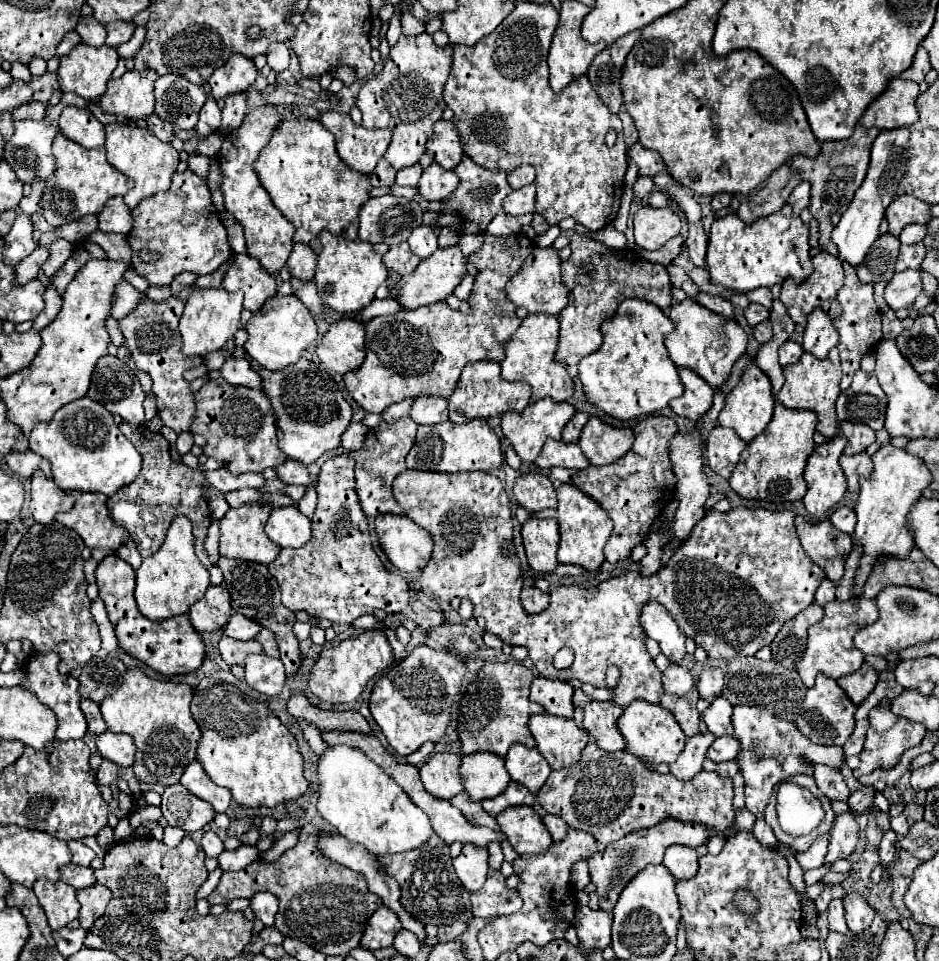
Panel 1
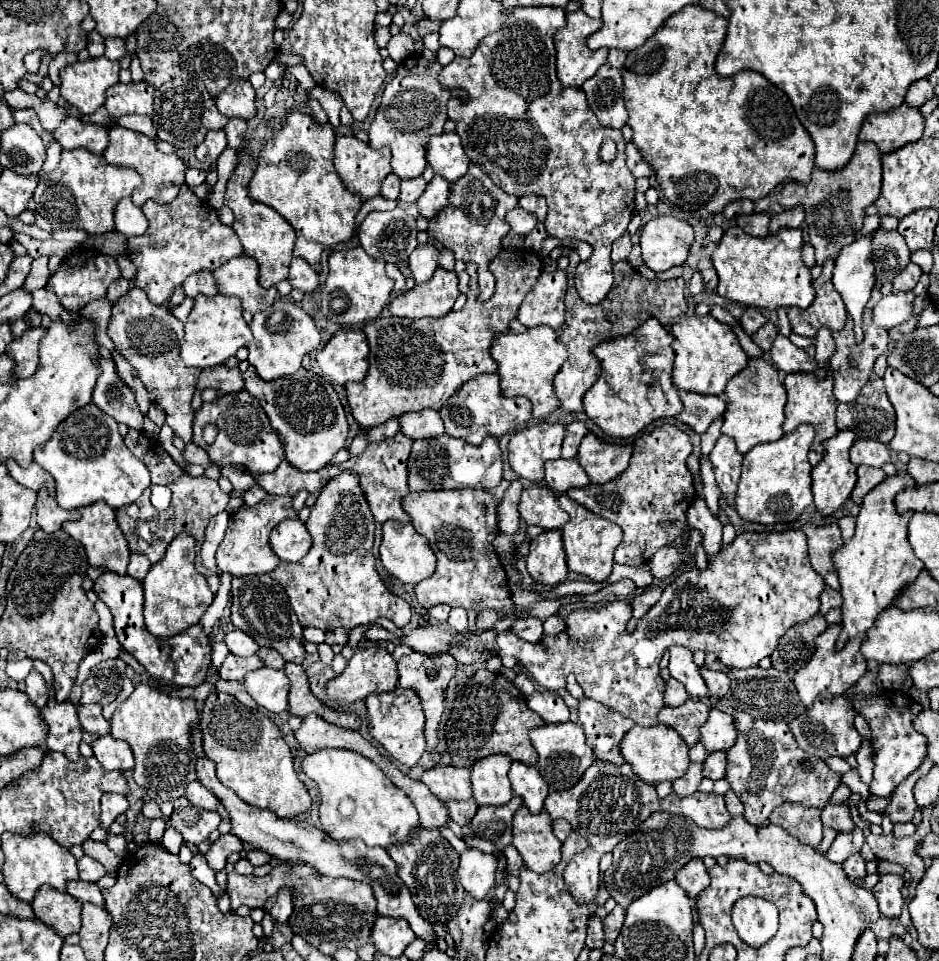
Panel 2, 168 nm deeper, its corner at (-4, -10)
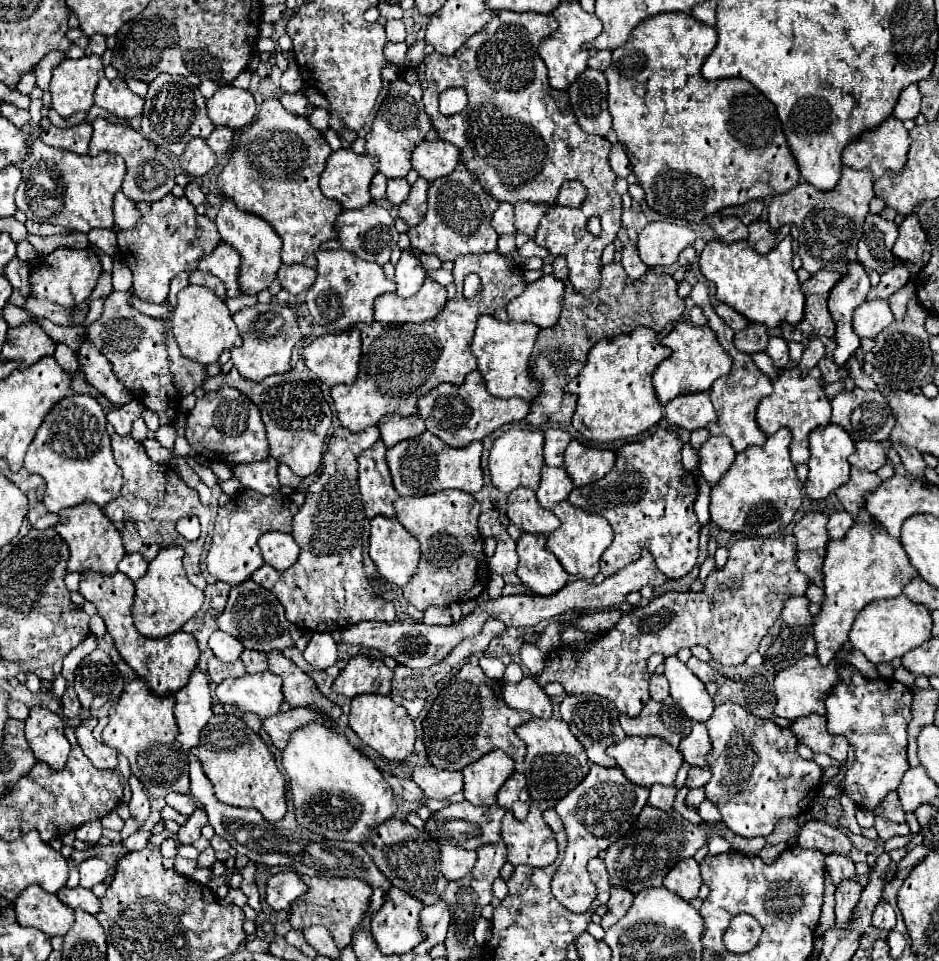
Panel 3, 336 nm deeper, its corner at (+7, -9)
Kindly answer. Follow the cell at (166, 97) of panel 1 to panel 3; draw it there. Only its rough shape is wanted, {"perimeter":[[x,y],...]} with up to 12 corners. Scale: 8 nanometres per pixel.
{"perimeter":[[184,76],[150,84],[140,130],[180,156],[208,138],[206,100]]}

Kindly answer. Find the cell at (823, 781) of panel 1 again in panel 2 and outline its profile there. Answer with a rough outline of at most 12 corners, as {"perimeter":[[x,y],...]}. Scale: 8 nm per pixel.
{"perimeter":[[829,803],[821,813],[825,827],[851,831],[849,805]]}

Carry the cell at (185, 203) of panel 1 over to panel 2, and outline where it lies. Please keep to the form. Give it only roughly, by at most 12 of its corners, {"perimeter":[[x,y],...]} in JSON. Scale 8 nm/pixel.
{"perimeter":[[187,185],[147,201],[127,239],[135,287],[155,305],[197,271],[243,255],[235,231]]}

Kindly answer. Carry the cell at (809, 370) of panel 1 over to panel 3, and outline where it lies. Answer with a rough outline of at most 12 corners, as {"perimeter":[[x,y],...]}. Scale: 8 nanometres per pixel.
{"perimeter":[[786,368],[756,414],[766,436],[790,428],[792,462],[810,458],[808,434],[830,422],[820,380]]}

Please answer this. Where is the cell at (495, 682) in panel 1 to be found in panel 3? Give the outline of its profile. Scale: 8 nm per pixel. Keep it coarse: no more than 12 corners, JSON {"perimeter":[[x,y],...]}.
{"perimeter":[[466,662],[422,722],[428,760],[462,770],[502,748],[532,714],[504,704],[500,682]]}

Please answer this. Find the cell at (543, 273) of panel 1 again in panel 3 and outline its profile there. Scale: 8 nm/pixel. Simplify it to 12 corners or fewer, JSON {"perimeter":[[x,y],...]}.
{"perimeter":[[538,278],[506,306],[510,320],[550,328],[564,282]]}

